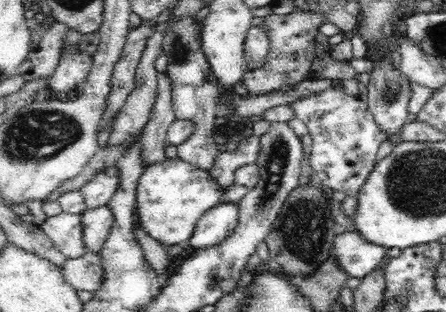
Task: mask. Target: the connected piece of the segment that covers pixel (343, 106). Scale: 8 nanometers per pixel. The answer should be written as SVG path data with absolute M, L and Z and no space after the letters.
M332 87L298 101L292 99L289 106L294 110L294 117L306 124L312 138L309 160L314 177L320 178L330 191L344 191L348 198L357 197L376 165L378 147L393 139L380 130L368 104L358 96L347 95L342 88Z

